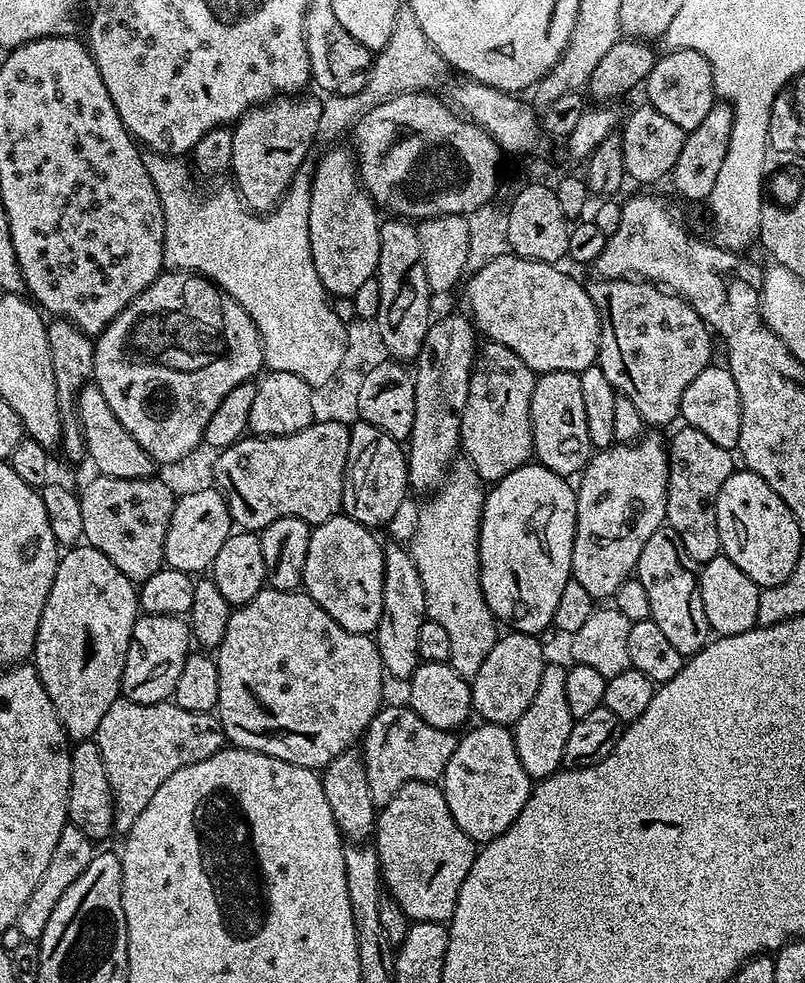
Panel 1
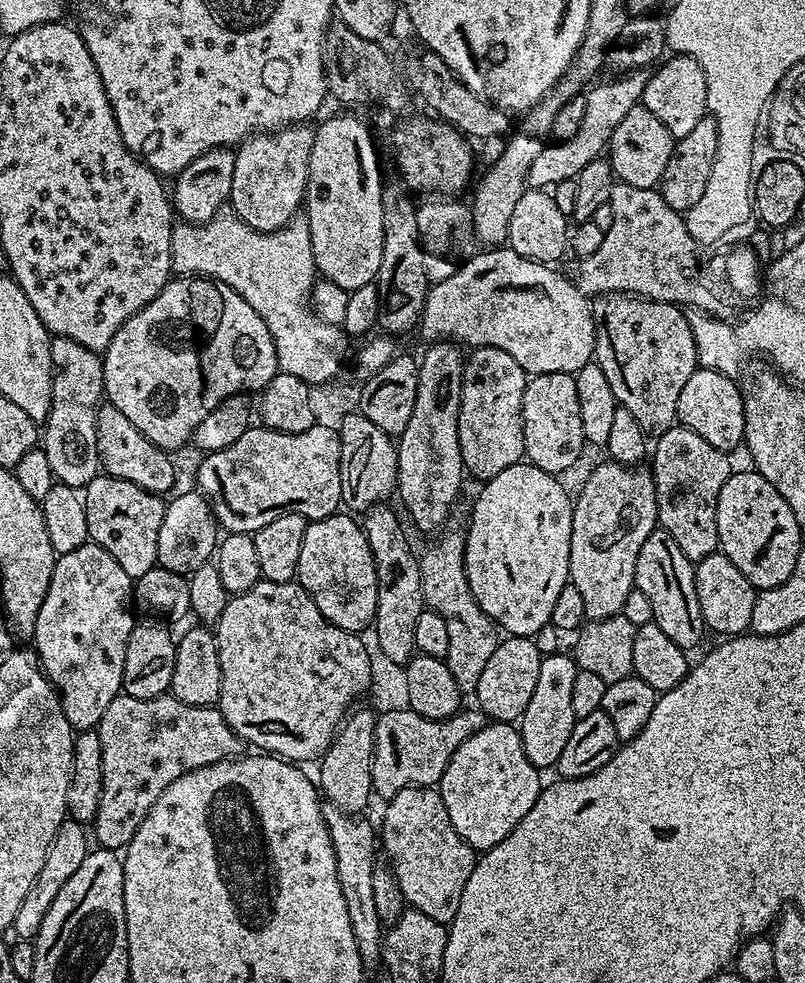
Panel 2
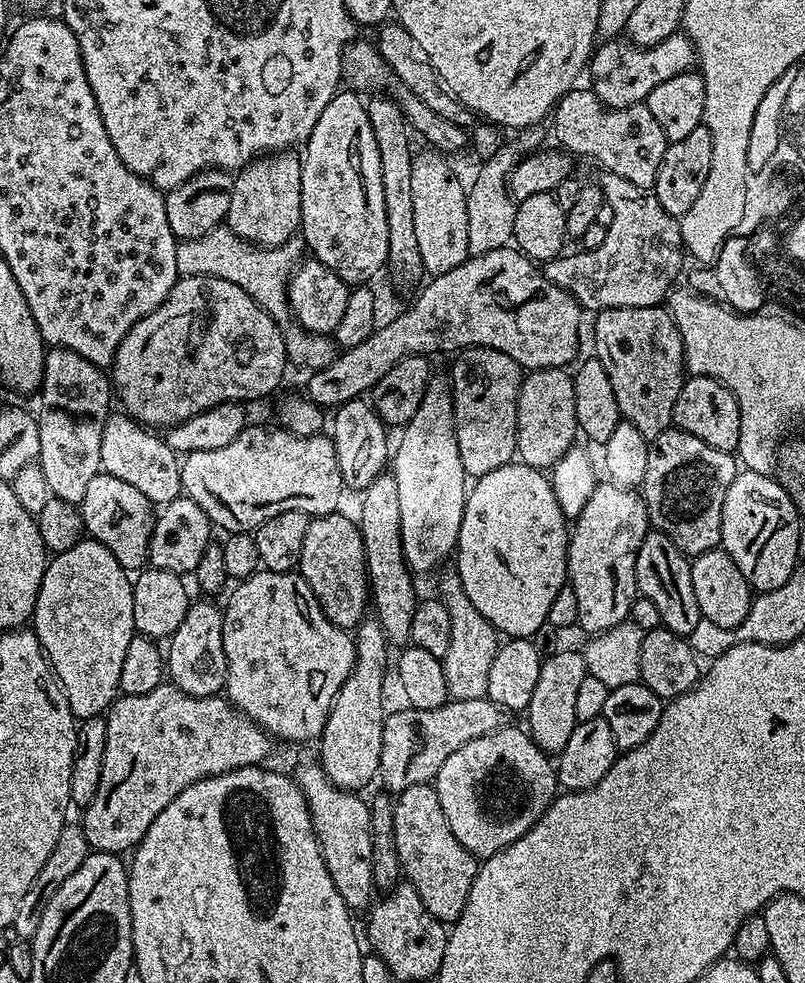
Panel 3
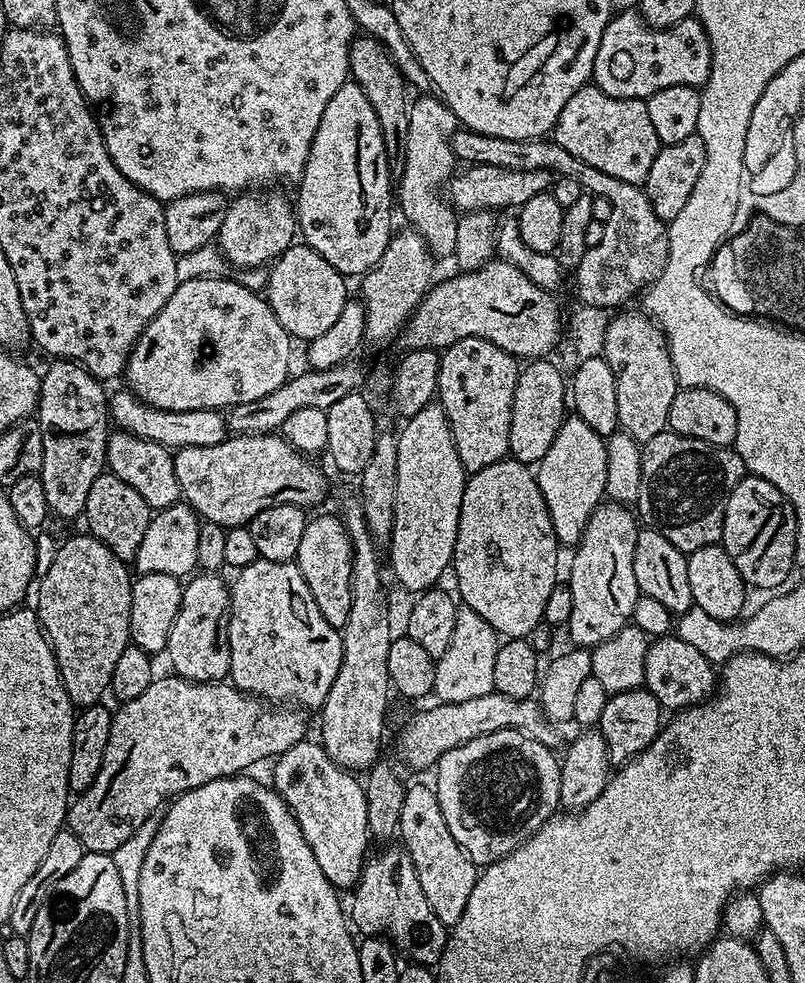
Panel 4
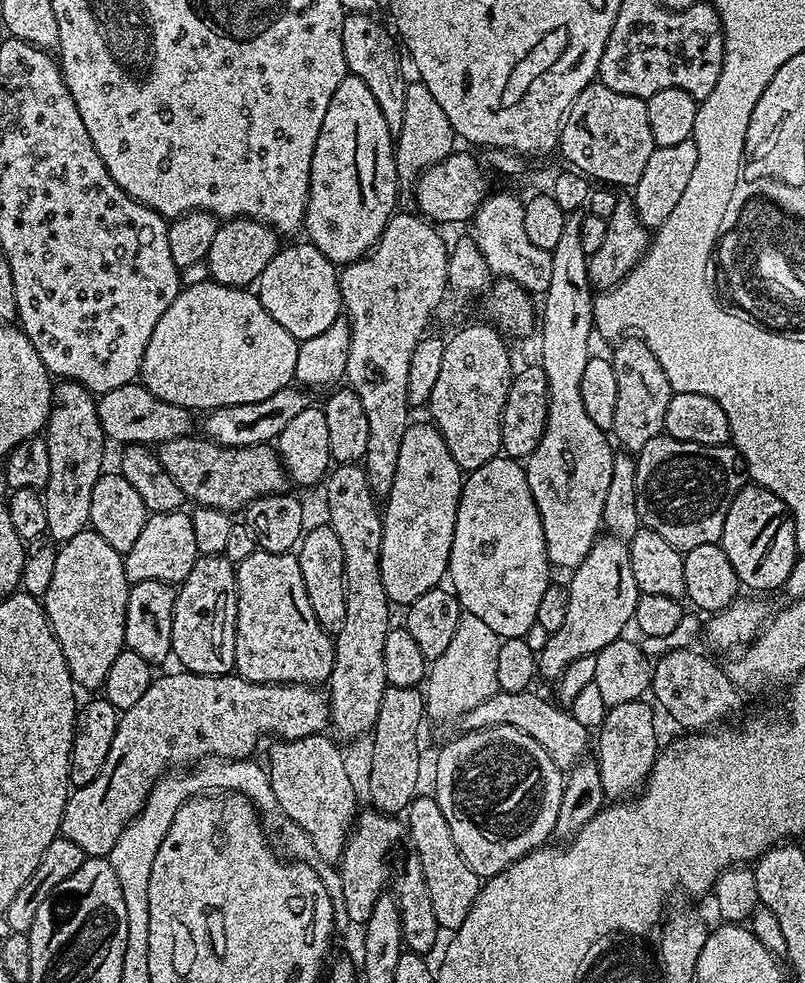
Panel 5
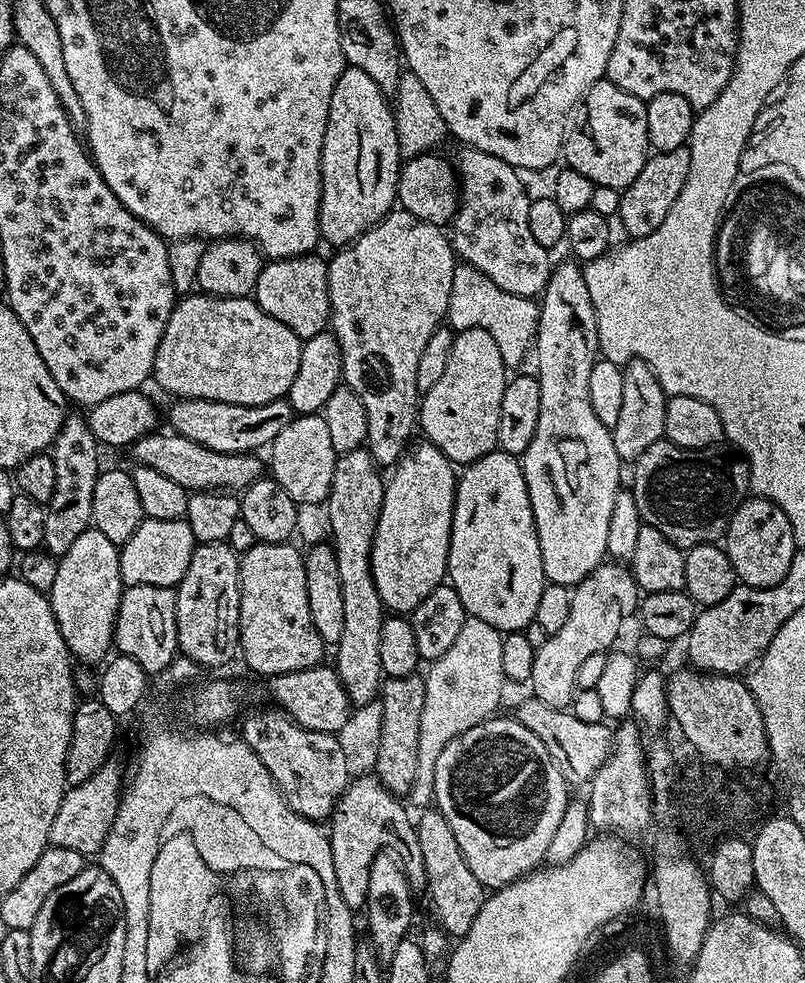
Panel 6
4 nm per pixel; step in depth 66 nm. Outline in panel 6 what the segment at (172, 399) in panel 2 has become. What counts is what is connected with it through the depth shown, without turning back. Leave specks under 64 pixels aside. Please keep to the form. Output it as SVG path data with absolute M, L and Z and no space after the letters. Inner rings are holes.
M188 294L172 309L170 318L166 322L166 330L162 334L162 340L158 342L158 350L154 354L154 366L151 379L164 392L169 392L169 397L182 400L213 400L214 402L230 402L231 404L245 404L246 406L258 406L271 400L287 397L290 390L290 382L294 382L294 374L298 374L298 358L302 358L301 339L290 330L290 326L282 326L278 318L270 318L266 310L257 306L255 299L247 296L209 296L207 294Z

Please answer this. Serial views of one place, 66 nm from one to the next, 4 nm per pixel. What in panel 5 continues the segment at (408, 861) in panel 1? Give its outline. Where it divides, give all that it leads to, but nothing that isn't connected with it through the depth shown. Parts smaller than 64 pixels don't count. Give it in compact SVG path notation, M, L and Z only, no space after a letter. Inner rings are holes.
M417 795L406 809L406 823L414 850L418 850L418 862L422 862L422 878L426 878L426 890L430 890L434 918L445 933L455 934L462 922L466 922L466 914L470 914L474 898L478 898L481 877L476 876L470 866L466 866L458 846L454 846L454 834L450 834L446 814L442 814L442 806L438 806L435 795Z

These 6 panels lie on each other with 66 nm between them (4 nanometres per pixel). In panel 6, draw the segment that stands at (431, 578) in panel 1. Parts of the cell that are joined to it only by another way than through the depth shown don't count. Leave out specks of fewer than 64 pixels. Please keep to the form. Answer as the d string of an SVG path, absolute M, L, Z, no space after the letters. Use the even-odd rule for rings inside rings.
M468 616L462 622L462 630L456 635L454 646L442 654L442 658L427 665L424 676L426 706L422 706L422 726L418 738L418 770L414 770L414 782L410 800L420 806L433 803L434 766L438 754L455 736L478 726L493 715L500 704L506 681L502 674L502 642L504 636L490 622Z

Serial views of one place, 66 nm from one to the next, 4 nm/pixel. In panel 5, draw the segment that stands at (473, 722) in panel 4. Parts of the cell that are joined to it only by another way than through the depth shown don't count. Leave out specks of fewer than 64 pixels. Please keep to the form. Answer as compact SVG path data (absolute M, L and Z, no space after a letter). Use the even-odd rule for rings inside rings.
M536 690L526 692L497 691L486 702L480 702L462 717L463 727L469 732L477 732L483 728L494 726L514 726L514 730L522 730L522 734L530 734L546 754L561 770L570 770L579 764L590 752L590 729L582 726L567 707L553 702L551 699L543 700Z

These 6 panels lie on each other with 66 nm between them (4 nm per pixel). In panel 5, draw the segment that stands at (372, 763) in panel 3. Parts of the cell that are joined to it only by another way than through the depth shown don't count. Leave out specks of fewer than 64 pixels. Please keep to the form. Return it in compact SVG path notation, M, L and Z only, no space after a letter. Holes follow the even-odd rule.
M359 463L333 467L326 477L328 484L327 523L338 534L344 559L346 582L346 626L334 634L336 653L332 674L326 681L326 695L330 709L330 724L344 736L371 733L376 725L382 694L388 687L386 662L382 650L390 627L390 601L386 586L382 586L380 547L382 546L382 508L370 490L363 467Z

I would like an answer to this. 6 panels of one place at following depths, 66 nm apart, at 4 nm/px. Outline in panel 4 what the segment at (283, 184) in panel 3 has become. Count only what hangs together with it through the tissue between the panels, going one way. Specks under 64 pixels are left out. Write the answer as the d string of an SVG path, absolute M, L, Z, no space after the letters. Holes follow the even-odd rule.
M245 190L235 198L227 201L224 217L222 218L222 230L218 237L218 247L221 256L236 270L250 268L264 268L271 265L284 251L297 239L298 221L296 210L291 199L283 196L280 190Z

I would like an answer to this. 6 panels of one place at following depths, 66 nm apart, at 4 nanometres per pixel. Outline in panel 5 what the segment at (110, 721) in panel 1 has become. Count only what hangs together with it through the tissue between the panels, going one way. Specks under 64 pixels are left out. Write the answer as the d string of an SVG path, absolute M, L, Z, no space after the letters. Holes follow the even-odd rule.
M175 671L169 676L157 675L146 694L142 694L142 699L135 706L130 706L130 710L119 713L114 742L110 742L110 754L106 754L106 762L102 762L98 778L81 788L72 788L68 793L60 835L78 845L85 857L107 858L122 830L142 810L157 780L174 769L175 764L192 764L195 760L208 760L211 756L220 756L216 758L224 762L243 760L253 755L252 751L259 746L263 736L297 740L319 736L329 727L328 697L319 687L310 684L259 684L235 674L211 676Z

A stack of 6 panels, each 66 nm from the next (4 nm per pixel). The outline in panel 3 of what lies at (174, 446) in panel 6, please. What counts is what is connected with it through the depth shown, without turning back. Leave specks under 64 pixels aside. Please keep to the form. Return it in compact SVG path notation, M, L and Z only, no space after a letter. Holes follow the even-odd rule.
M245 426L234 442L218 450L187 453L180 465L183 495L198 502L217 529L225 528L228 534L251 533L262 526L262 522L274 518L274 514L284 514L286 510L298 510L309 518L315 518L329 516L341 507L340 495L346 492L346 485L338 466L336 443L331 435L296 436L280 426L276 426L276 429L252 427Z

